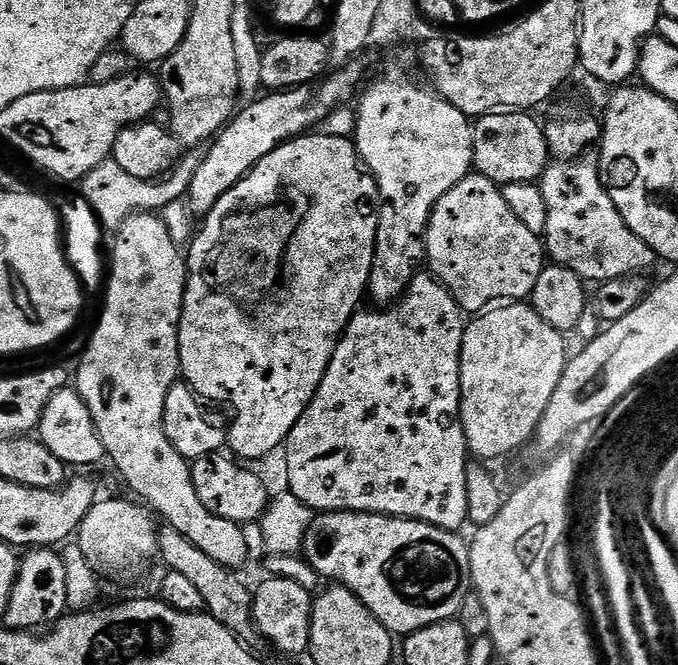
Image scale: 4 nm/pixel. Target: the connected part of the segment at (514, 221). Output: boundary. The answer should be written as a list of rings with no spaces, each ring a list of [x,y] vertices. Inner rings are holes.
[[[470,174],[454,186],[434,206],[428,223],[428,234],[424,237],[426,264],[447,292],[458,302],[461,310],[468,314],[480,314],[501,302],[524,302],[531,297],[534,286],[546,267],[546,249],[541,237],[535,236],[506,206],[501,185],[479,174]]]

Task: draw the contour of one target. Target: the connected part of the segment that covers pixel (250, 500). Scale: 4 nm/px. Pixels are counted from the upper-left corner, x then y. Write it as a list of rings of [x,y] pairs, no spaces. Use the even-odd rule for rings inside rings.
[[[223,451],[212,452],[208,456],[193,460],[190,467],[194,494],[198,494],[206,510],[223,514],[227,520],[241,526],[249,526],[248,524],[252,523],[255,525],[264,515],[270,503],[270,493],[268,494],[263,478],[248,469],[251,467],[237,462]]]

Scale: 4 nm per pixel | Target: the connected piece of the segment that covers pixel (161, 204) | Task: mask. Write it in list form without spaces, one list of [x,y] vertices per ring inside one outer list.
[[[185,154],[181,156],[180,163],[167,178],[161,178],[155,182],[150,180],[139,180],[130,178],[122,166],[109,158],[95,168],[89,176],[82,181],[82,195],[96,212],[96,219],[100,221],[105,229],[118,230],[135,212],[151,212],[164,209],[167,204],[175,200],[184,200],[190,182],[198,170],[201,157],[196,154]]]

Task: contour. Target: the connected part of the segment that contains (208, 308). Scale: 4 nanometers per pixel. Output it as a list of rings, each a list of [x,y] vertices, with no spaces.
[[[305,134],[293,139],[287,140],[285,144],[280,144],[270,154],[266,154],[266,158],[262,158],[248,173],[242,177],[226,194],[222,194],[222,198],[218,198],[218,202],[212,207],[207,216],[203,217],[201,226],[193,235],[190,241],[190,260],[193,265],[200,261],[202,250],[207,250],[216,241],[219,235],[220,220],[224,219],[225,213],[234,208],[242,208],[242,204],[260,204],[263,201],[269,201],[274,204],[281,199],[277,193],[280,185],[289,185],[297,193],[305,192],[312,199],[312,205],[307,206],[304,213],[304,228],[300,228],[300,236],[296,236],[296,244],[292,244],[292,264],[296,264],[296,284],[292,284],[292,297],[288,299],[288,304],[280,312],[276,312],[273,320],[264,320],[264,324],[248,324],[240,316],[240,312],[236,312],[236,308],[232,308],[232,304],[228,304],[228,300],[217,296],[209,281],[196,271],[191,271],[188,276],[188,289],[184,291],[184,309],[182,310],[182,318],[180,319],[180,333],[178,334],[178,346],[180,347],[180,370],[182,373],[183,383],[187,384],[197,397],[203,401],[218,400],[224,404],[230,404],[236,411],[236,421],[226,432],[226,444],[230,449],[233,457],[239,458],[244,462],[252,462],[248,460],[260,460],[263,456],[268,456],[276,447],[283,445],[288,439],[290,430],[294,430],[294,426],[298,422],[298,418],[302,418],[302,414],[310,406],[310,402],[314,398],[314,394],[318,390],[318,386],[322,386],[322,378],[326,378],[326,370],[330,366],[330,358],[334,354],[334,350],[338,346],[340,336],[346,330],[346,326],[352,321],[352,317],[356,315],[361,307],[360,299],[365,299],[368,290],[368,279],[370,278],[370,270],[374,262],[374,250],[376,249],[376,235],[378,234],[378,226],[380,225],[380,213],[378,211],[378,201],[380,200],[380,191],[376,185],[376,179],[371,172],[364,167],[355,143],[347,136],[325,136],[323,134]]]

